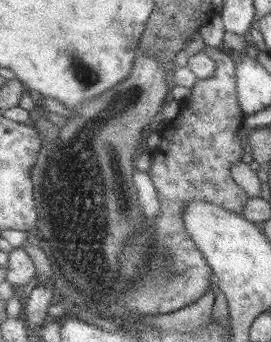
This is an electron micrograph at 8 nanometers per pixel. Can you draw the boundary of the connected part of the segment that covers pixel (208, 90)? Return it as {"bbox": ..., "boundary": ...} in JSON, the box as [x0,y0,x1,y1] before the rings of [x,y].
{"bbox":[120,47,250,313],"boundary":[[[217,47],[202,48],[203,51],[216,61],[217,73],[210,79],[197,80],[191,88],[191,95],[180,101],[178,117],[158,126],[162,157],[160,161],[152,161],[148,171],[161,205],[160,214],[151,220],[155,222],[156,239],[150,247],[152,271],[144,273],[138,289],[120,298],[136,313],[170,313],[198,301],[210,290],[213,271],[207,259],[204,259],[203,252],[187,234],[183,207],[191,199],[201,199],[242,215],[250,197],[230,175],[230,166],[240,161],[247,150],[242,134],[246,114],[238,103],[234,54]]]}

